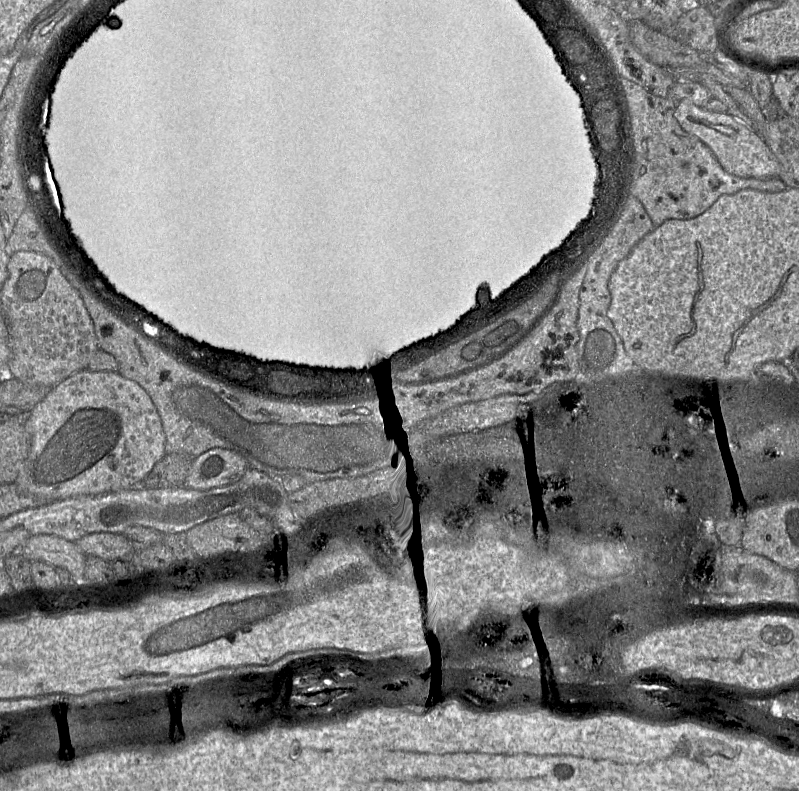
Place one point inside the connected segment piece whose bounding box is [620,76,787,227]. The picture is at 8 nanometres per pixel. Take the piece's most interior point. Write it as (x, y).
(677, 177)

